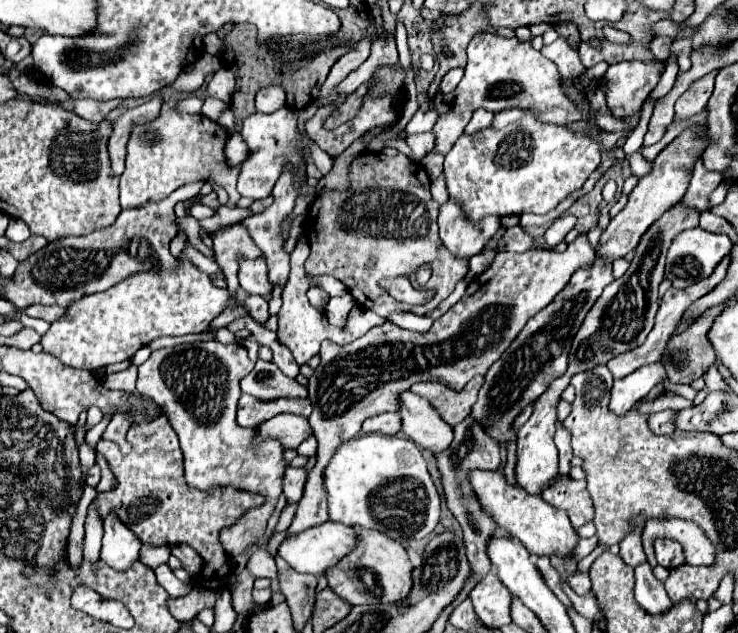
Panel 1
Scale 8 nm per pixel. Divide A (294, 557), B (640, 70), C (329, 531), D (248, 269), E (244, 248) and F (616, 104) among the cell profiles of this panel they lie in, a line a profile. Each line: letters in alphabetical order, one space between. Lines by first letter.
A C
B F
D
E

